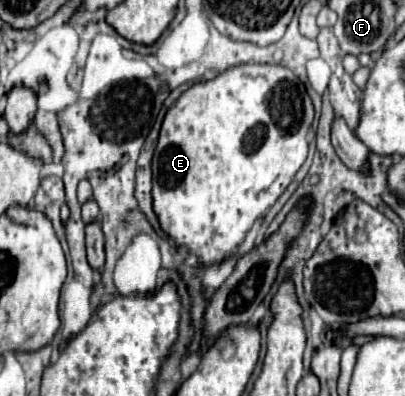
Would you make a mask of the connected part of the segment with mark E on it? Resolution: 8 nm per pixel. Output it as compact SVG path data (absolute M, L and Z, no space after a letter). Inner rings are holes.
M255 62L241 64L241 66L233 66L225 72L221 72L213 80L193 84L187 92L181 94L181 98L165 114L159 142L157 142L155 156L153 156L153 210L159 218L163 232L169 234L169 238L175 238L175 242L179 246L187 246L187 250L191 254L197 254L201 258L201 264L213 264L213 262L219 262L219 260L227 258L229 254L233 254L237 250L237 246L245 240L245 234L255 224L255 220L259 216L263 216L275 204L275 200L285 192L285 188L289 186L289 182L293 180L293 176L297 174L301 164L305 162L307 148L309 148L307 132L311 128L311 122L313 122L313 102L305 90L303 82L289 68L283 68L283 66L255 64Z

